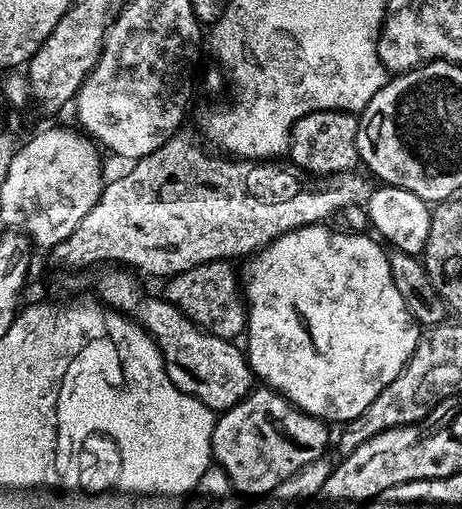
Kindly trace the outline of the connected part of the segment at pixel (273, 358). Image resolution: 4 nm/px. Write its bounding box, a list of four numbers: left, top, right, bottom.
[244,225,419,424]

